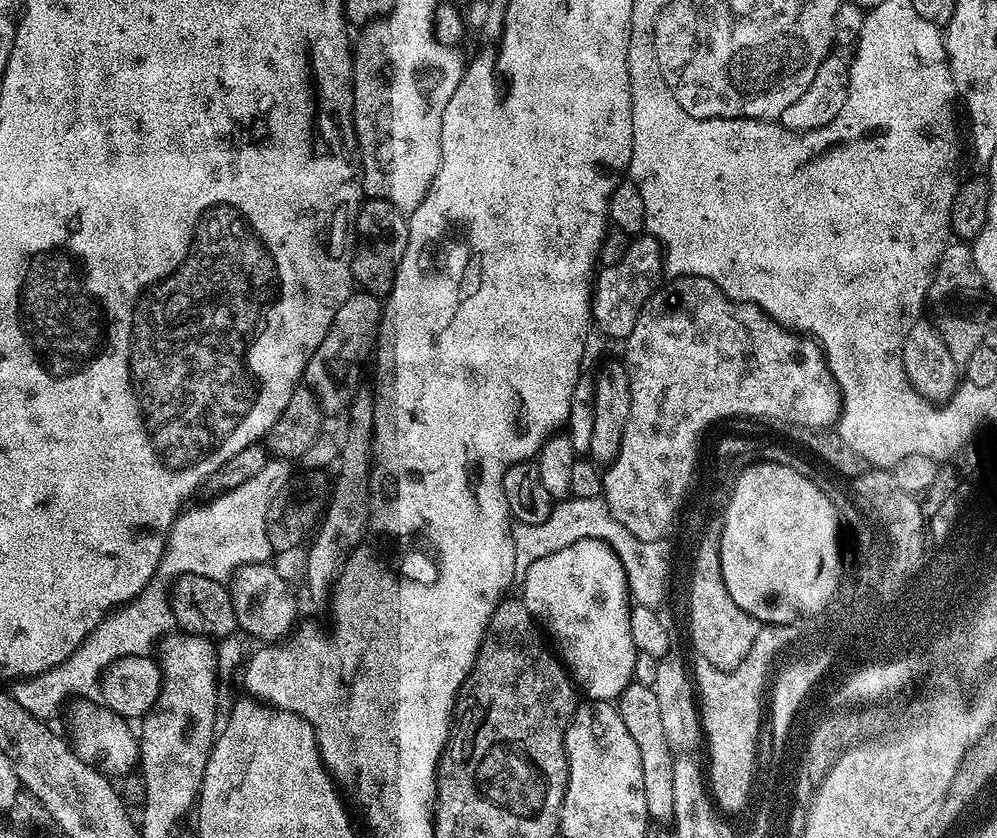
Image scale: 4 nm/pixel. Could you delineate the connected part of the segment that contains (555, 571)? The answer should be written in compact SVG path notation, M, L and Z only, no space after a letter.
M600 538L579 540L535 560L529 568L523 569L522 599L533 617L542 622L543 631L550 640L552 635L557 648L555 651L570 669L573 681L583 691L585 688L589 692L587 695L593 700L615 701L621 689L633 679L638 649L632 641L632 620L628 617L628 578L624 575L619 559L614 554L612 556L604 542Z

